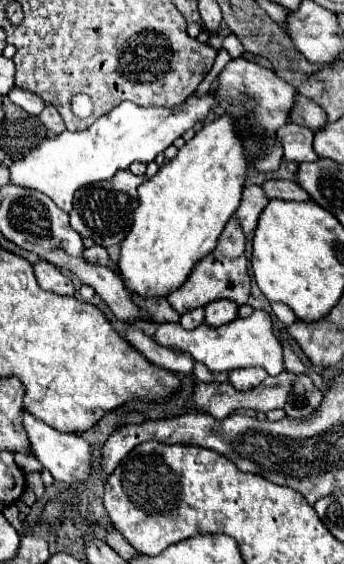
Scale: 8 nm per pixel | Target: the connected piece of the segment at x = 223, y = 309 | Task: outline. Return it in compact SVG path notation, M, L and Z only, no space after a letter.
M218 299L218 301L212 301L208 303L206 307L206 319L204 323L206 325L212 325L212 327L218 327L218 325L224 325L232 319L238 317L238 305L232 303L230 299Z

